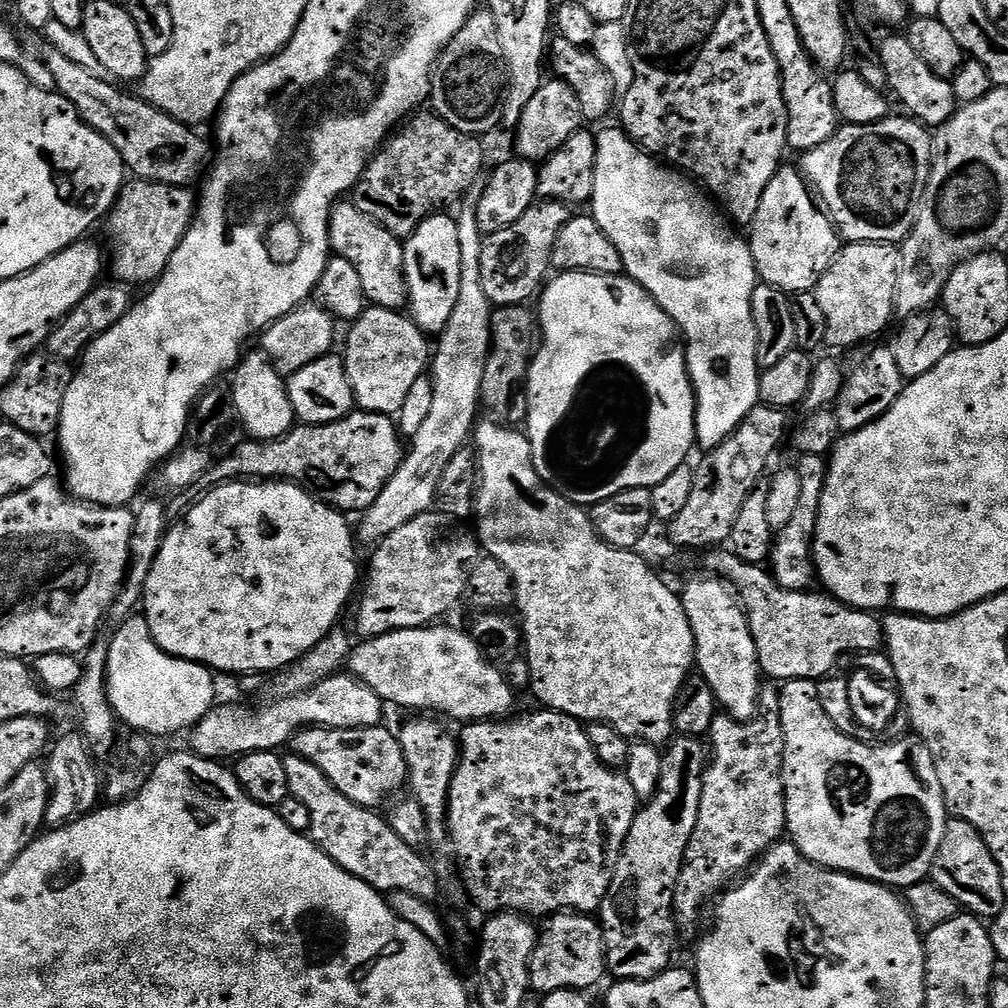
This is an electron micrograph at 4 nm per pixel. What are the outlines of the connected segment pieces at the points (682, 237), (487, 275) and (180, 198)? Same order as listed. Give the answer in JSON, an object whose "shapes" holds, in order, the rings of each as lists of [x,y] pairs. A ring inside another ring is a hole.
{"shapes":[[[[616,128],[599,129],[596,137],[590,214],[606,238],[618,246],[626,275],[637,280],[675,321],[682,335],[689,376],[696,391],[696,444],[711,450],[726,442],[746,414],[760,403],[762,369],[756,357],[758,334],[752,313],[758,277],[752,246],[735,232],[737,229],[729,223],[713,197],[695,179],[675,167],[665,166],[657,157],[637,146],[627,132]]],[[[541,199],[514,226],[506,226],[506,230],[498,230],[498,234],[484,236],[482,246],[482,290],[486,290],[486,298],[496,308],[509,308],[515,304],[528,304],[545,287],[550,273],[553,271],[552,255],[558,236],[562,234],[562,226],[570,222],[574,212],[569,205],[560,200]]],[[[132,178],[120,189],[120,197],[116,199],[116,205],[106,217],[108,224],[108,236],[112,239],[112,252],[110,248],[110,272],[121,284],[135,286],[144,284],[151,286],[159,280],[160,275],[166,270],[170,258],[174,258],[174,252],[182,242],[184,235],[188,233],[188,228],[196,219],[196,206],[198,196],[195,191],[188,186],[170,186],[169,184],[159,184],[149,180]]]]}

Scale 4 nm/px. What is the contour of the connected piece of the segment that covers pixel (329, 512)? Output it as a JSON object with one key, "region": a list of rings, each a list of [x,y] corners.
{"region":[[[233,482],[205,491],[200,499],[184,513],[179,522],[173,523],[158,550],[158,558],[146,578],[142,616],[146,621],[147,635],[164,652],[180,660],[192,660],[217,673],[276,674],[300,660],[331,628],[337,627],[340,615],[356,588],[356,544],[354,528],[348,525],[349,517],[317,498],[309,489],[291,482]]]}

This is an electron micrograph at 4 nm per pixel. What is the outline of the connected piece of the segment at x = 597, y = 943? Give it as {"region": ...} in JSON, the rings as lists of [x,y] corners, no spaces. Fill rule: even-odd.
{"region":[[[554,912],[539,925],[534,954],[530,958],[528,982],[533,993],[558,990],[589,990],[608,972],[604,928],[595,915]]]}

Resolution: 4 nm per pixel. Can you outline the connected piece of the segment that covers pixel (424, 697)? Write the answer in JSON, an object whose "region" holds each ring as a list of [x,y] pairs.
{"region":[[[407,628],[390,634],[364,638],[353,647],[346,668],[385,705],[397,704],[400,708],[433,708],[436,712],[445,712],[452,720],[471,722],[473,720],[499,720],[507,717],[512,708],[514,690],[508,685],[503,671],[495,668],[486,655],[485,649],[473,640],[467,631],[459,632],[456,628]]]}

